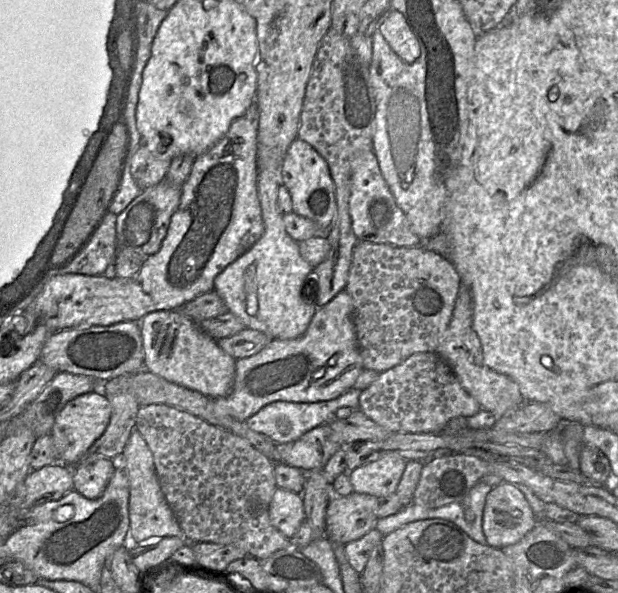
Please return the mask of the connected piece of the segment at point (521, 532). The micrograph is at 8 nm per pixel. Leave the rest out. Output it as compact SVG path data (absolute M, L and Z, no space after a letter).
M502 482L487 494L482 529L489 546L504 548L515 544L537 523L527 499L516 485Z

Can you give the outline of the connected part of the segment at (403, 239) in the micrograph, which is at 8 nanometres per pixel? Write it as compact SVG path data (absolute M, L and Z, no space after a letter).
M374 151L363 153L352 162L349 214L352 230L358 240L403 247L421 244L421 239L412 232L404 212L397 205Z

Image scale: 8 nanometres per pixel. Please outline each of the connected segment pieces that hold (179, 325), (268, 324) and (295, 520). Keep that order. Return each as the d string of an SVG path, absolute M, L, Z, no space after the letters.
M181 310L151 312L140 321L144 349L144 369L165 380L197 391L209 398L227 396L233 387L236 359L222 350L217 340L204 332L199 323L185 316Z
M262 169L257 172L257 186L265 231L248 251L215 277L213 290L224 301L229 312L240 318L246 328L263 332L272 339L290 340L305 333L318 307L314 302L315 292L308 292L311 286L308 286L308 280L305 281L313 267L300 255L298 242L286 232L283 222L284 213L277 205L280 184L282 183L281 173L279 179L279 170Z
M277 487L269 505L269 518L273 526L287 538L293 539L301 523L306 520L302 494Z

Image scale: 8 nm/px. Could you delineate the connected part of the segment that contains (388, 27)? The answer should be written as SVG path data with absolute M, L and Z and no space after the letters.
M387 10L381 32L391 49L403 61L412 63L419 57L419 43L402 14L396 10Z

